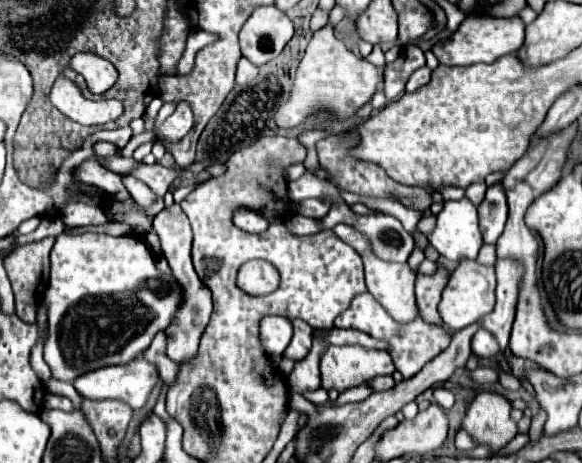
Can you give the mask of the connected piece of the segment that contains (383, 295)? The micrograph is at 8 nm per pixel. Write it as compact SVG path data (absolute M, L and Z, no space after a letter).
M338 224L333 228L335 234L349 244L351 248L355 248L355 252L363 258L365 264L365 280L367 280L367 290L371 294L375 294L375 298L379 298L379 304L383 304L383 308L399 322L399 324L407 324L411 320L417 318L419 310L415 304L415 292L413 292L413 284L415 284L415 272L409 268L409 264L393 264L393 262L385 262L381 258L377 258L371 250L371 242L367 240L363 234L359 233L355 228L347 226L347 224Z

